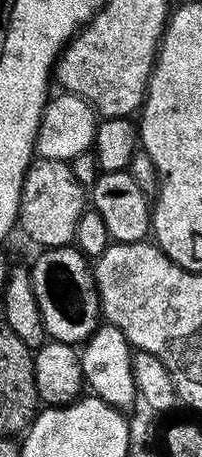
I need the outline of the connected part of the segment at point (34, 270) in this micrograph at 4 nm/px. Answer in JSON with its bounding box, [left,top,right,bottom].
[31,244,103,344]

